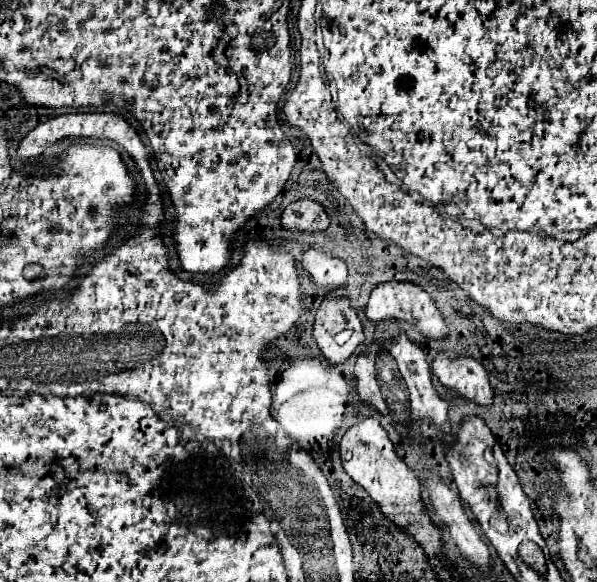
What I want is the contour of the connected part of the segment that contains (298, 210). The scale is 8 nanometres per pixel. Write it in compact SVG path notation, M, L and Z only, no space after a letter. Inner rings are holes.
M297 200L281 214L281 228L289 232L323 232L329 226L329 216L315 200Z

